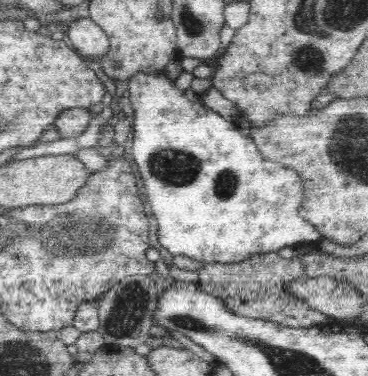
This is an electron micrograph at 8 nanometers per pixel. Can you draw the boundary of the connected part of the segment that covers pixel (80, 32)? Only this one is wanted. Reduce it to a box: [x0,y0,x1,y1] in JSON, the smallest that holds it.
[67,19,110,60]

